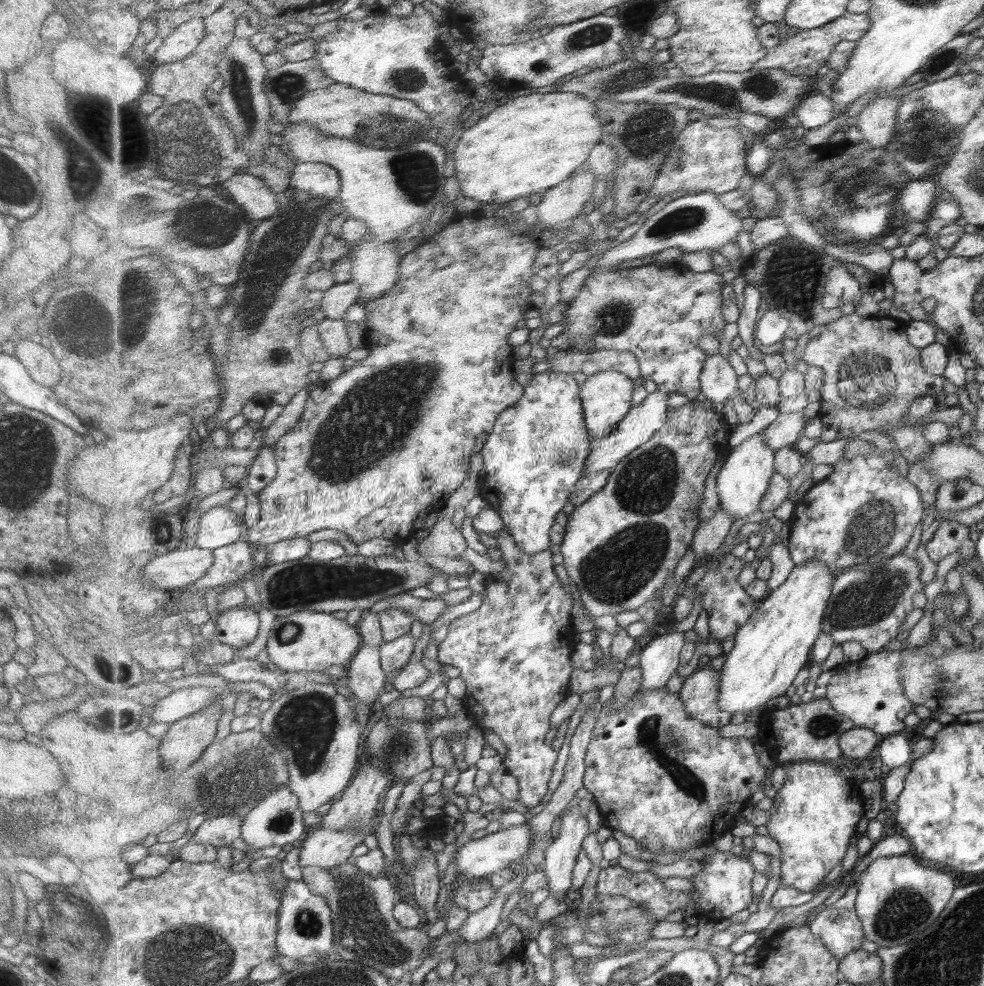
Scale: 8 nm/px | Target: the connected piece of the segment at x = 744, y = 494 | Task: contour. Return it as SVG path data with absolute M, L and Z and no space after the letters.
M760 432L727 452L728 458L718 475L720 506L738 520L762 510L762 501L769 493L774 475L777 473L777 450L770 447L766 433Z

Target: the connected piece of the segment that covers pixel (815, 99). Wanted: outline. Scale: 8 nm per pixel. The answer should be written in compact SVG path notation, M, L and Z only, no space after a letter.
M810 90L794 113L805 128L814 131L837 117L835 106L832 97L825 96L820 90Z

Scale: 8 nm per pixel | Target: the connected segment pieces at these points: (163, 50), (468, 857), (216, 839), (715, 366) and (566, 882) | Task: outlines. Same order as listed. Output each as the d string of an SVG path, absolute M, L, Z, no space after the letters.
M199 17L188 19L158 49L154 64L172 64L186 60L205 41L209 34L207 22Z
M529 822L521 826L514 826L508 830L500 830L495 834L487 835L479 840L471 840L467 844L458 847L455 853L455 863L459 874L469 880L474 878L491 877L493 874L510 868L512 862L520 862L520 859L530 853L533 845L533 831Z
M238 813L214 815L198 829L194 838L206 845L230 847L238 838L243 837L244 824L245 818Z
M724 354L709 356L701 381L706 402L714 405L719 413L732 402L740 388L740 374Z
M584 798L580 801L580 805L576 805L574 808L569 808L562 815L562 827L560 837L556 840L556 843L548 850L546 850L545 860L545 872L548 876L549 890L558 897L567 898L568 892L574 886L575 868L577 867L579 856L584 848L584 840L590 836L592 832L592 826L590 826L590 820L588 812L592 810L592 802L596 800L590 798Z

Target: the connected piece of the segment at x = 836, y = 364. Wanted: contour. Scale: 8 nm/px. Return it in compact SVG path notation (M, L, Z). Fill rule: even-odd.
M855 310L825 326L821 335L807 344L801 360L810 366L822 367L826 372L818 415L825 422L821 440L844 440L868 430L892 436L909 462L908 477L922 492L926 510L930 512L929 508L936 506L938 492L944 484L944 480L934 476L924 464L926 453L930 453L936 444L926 436L928 423L906 426L903 420L910 416L910 407L918 397L944 394L947 378L930 374L923 363L922 349L910 341L908 328L908 322L889 316L866 317Z

